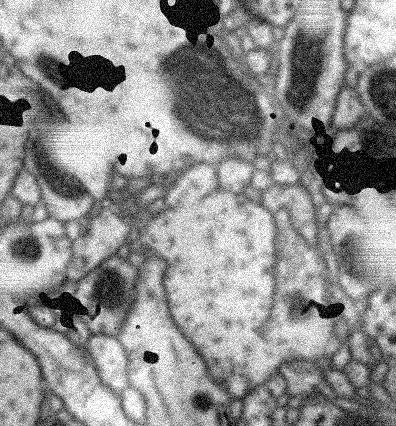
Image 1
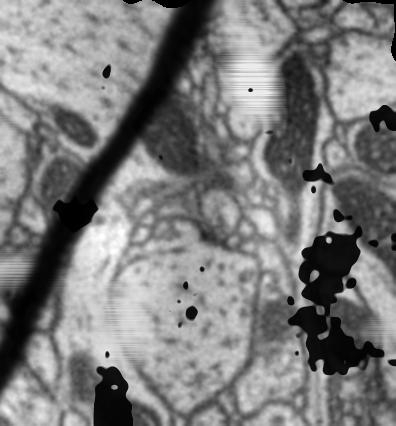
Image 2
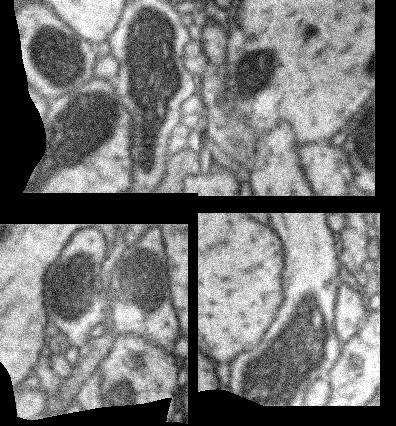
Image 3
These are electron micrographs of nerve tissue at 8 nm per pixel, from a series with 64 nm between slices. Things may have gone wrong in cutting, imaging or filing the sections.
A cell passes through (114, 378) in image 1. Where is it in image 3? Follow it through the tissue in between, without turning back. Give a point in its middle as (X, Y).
(349, 317)

